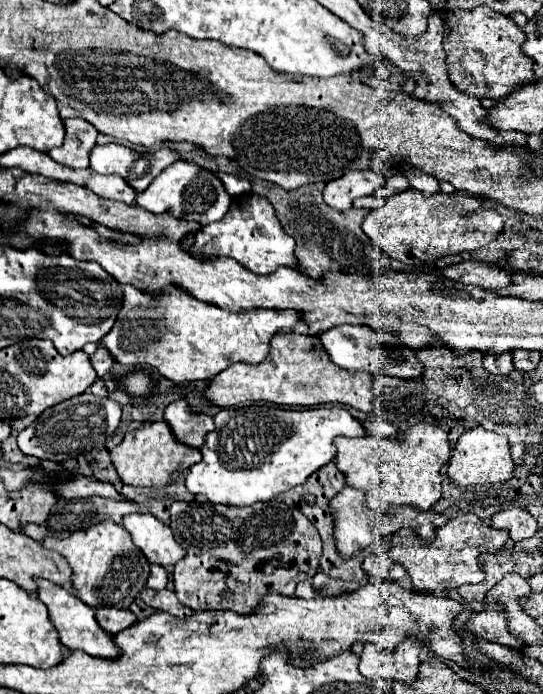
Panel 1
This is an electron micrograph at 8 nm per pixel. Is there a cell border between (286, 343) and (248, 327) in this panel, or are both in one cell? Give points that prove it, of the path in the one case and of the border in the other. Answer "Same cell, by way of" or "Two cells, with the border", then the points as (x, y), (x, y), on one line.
Two cells, with the border (220, 374), (220, 372), (227, 370), (228, 366), (238, 362), (251, 365), (263, 362), (264, 358), (268, 357), (269, 343), (272, 336), (292, 331)

